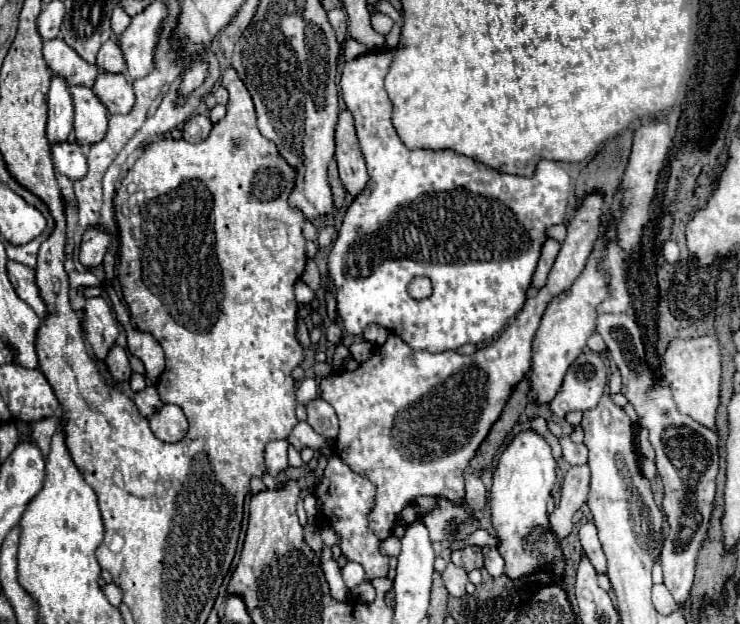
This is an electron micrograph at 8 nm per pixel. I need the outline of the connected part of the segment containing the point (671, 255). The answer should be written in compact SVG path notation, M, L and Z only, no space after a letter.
M668 240L663 243L661 253L667 263L673 264L679 261L680 253L674 241Z

